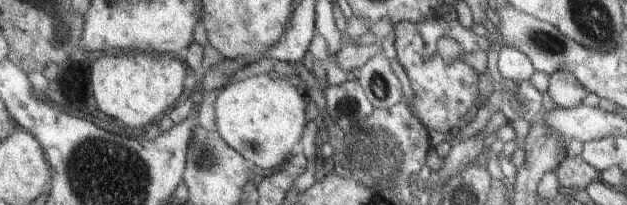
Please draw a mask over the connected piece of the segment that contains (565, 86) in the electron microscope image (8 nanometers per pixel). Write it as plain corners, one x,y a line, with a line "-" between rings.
554,70
549,75
546,95
560,108
573,108
580,104
585,95
580,82
564,70

